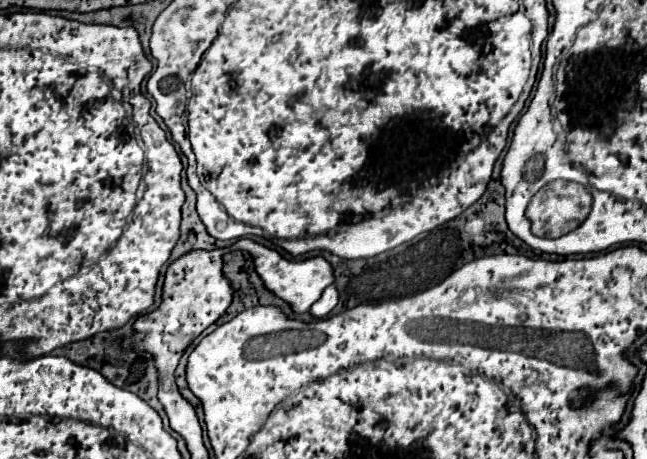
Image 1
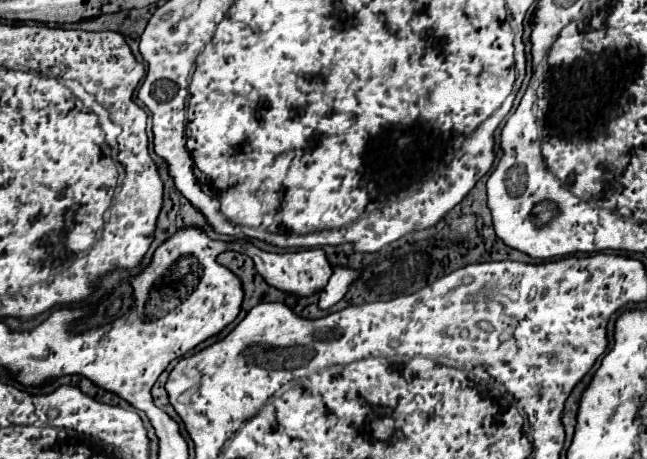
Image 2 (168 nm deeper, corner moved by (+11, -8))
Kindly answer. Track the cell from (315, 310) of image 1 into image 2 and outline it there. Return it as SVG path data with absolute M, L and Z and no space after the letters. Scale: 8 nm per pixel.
M334 268L334 274L330 276L328 284L322 288L320 292L320 300L318 300L318 308L320 310L328 310L332 308L336 302L340 302L350 286L350 282L354 282L358 278L358 272L354 270L346 270L346 268Z

